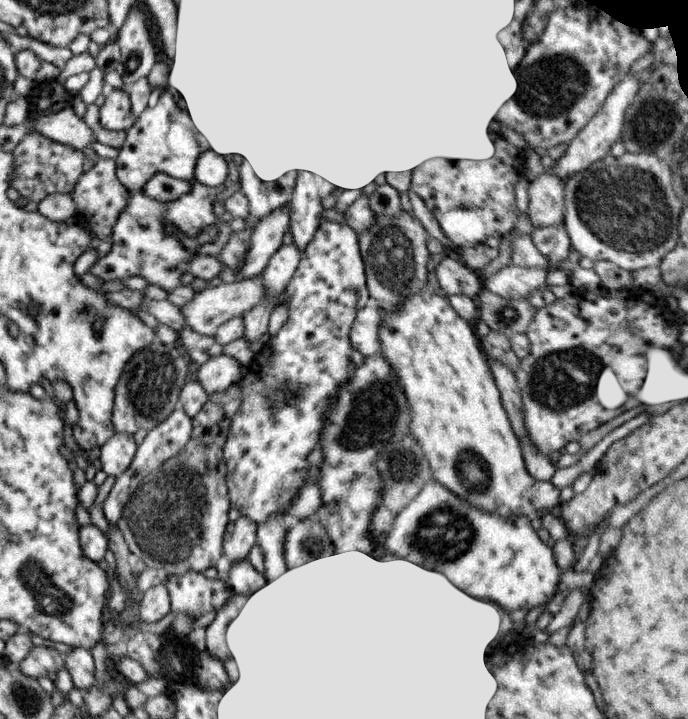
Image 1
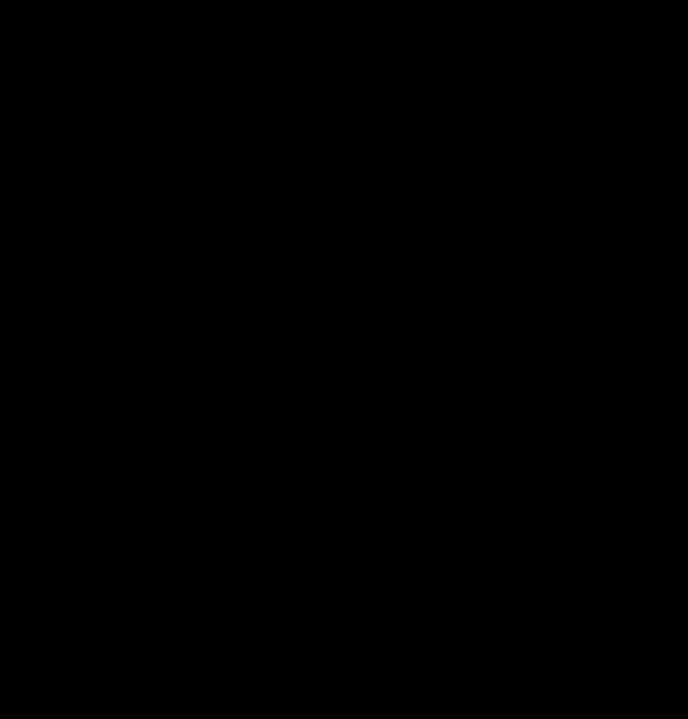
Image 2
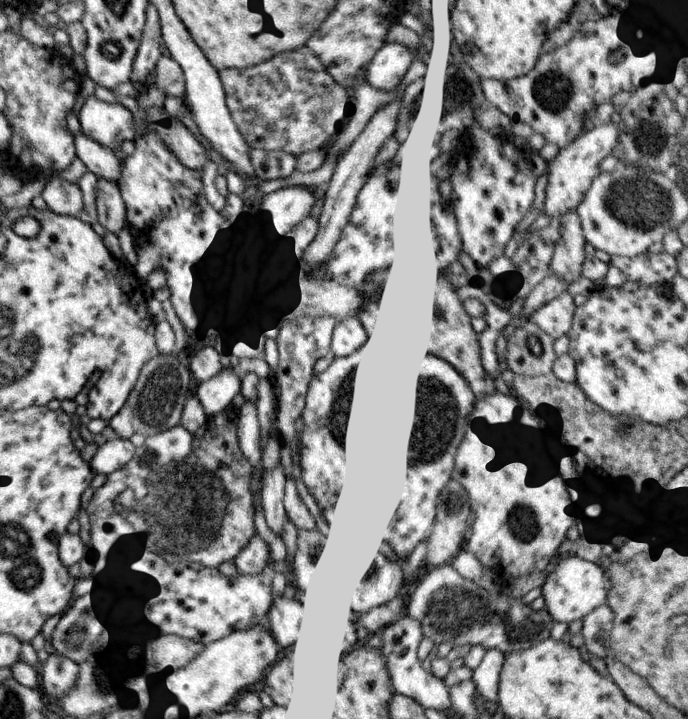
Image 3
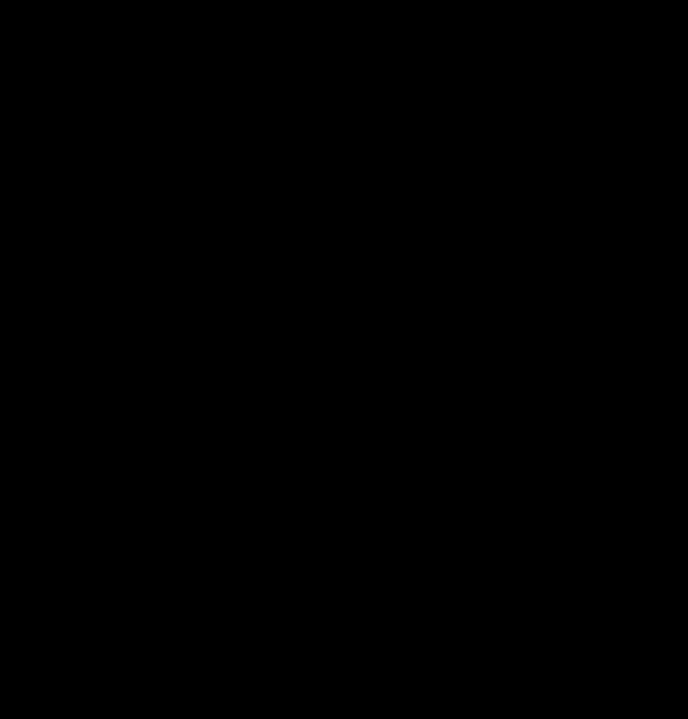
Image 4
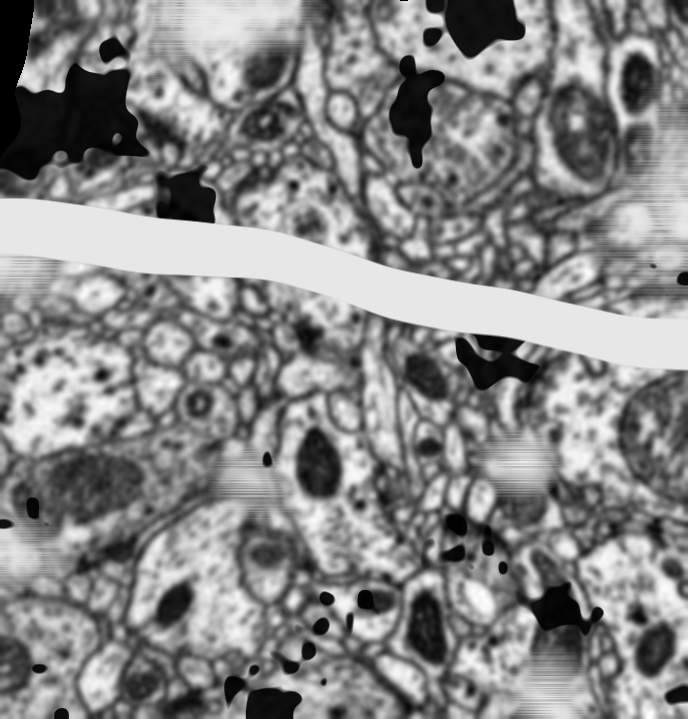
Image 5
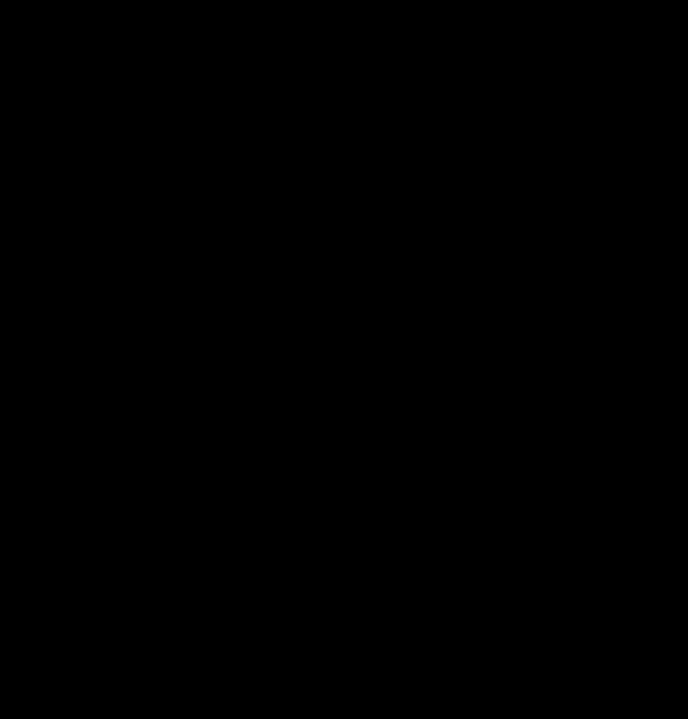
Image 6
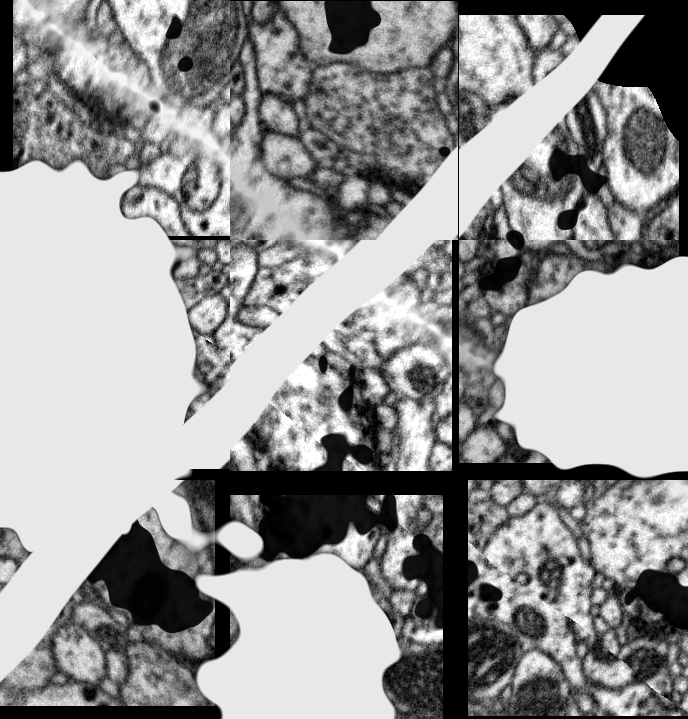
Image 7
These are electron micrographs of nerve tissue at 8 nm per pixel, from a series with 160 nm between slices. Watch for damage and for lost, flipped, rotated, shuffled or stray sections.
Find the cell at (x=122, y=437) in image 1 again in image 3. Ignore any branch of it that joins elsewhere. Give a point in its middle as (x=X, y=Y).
(x=110, y=457)

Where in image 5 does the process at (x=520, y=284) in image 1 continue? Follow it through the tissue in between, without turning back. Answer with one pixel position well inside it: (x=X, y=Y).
(x=158, y=383)

